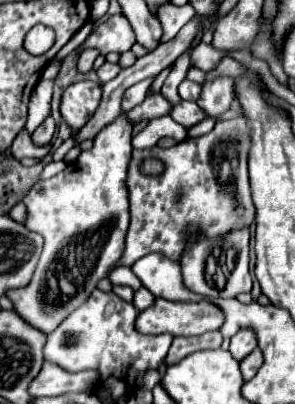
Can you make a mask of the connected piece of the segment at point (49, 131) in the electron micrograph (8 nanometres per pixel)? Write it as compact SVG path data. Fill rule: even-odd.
M48 116L44 122L42 122L42 126L38 126L34 132L32 132L32 142L34 144L38 144L38 146L44 146L44 144L48 144L50 140L52 140L52 136L54 136L54 128L56 128L56 124L54 124L54 118L52 116Z

